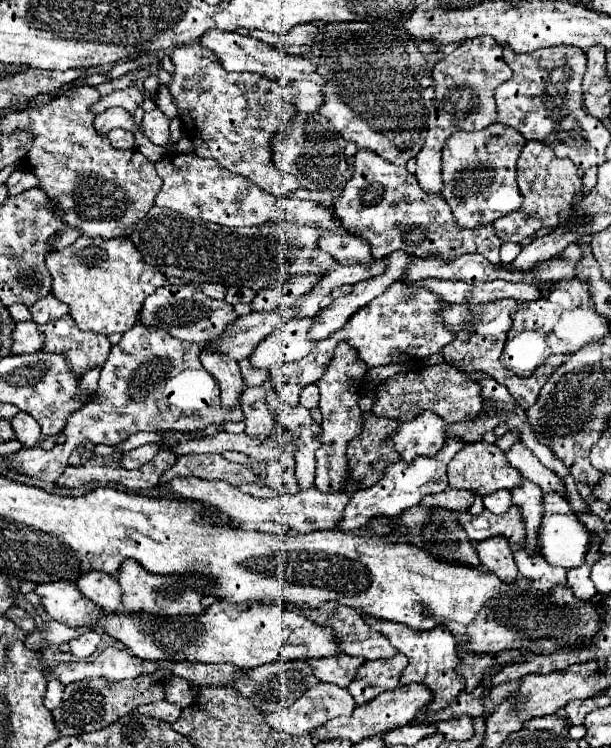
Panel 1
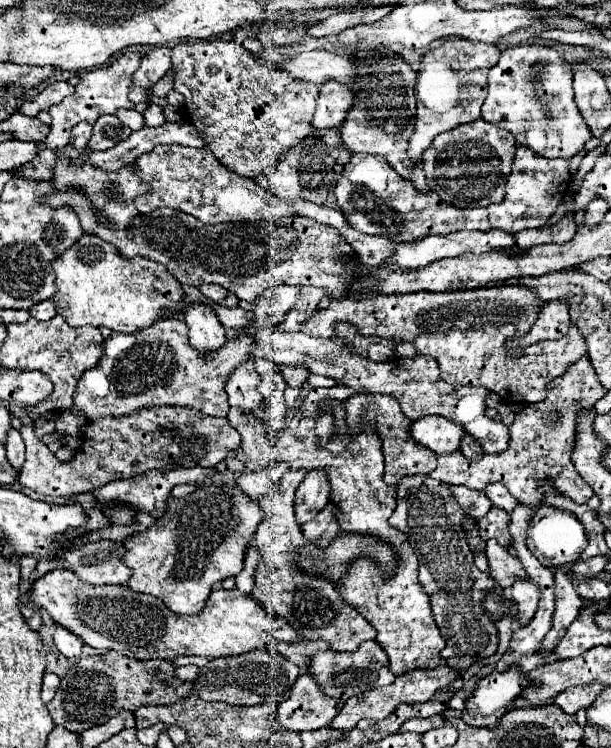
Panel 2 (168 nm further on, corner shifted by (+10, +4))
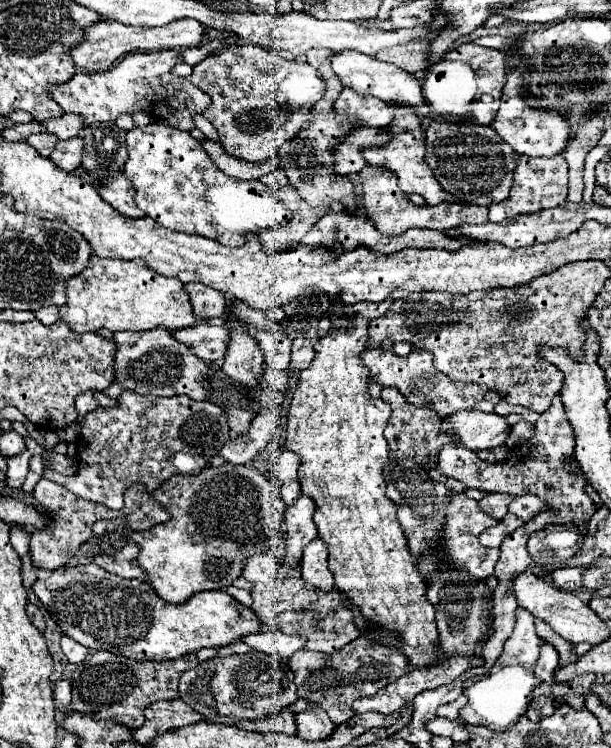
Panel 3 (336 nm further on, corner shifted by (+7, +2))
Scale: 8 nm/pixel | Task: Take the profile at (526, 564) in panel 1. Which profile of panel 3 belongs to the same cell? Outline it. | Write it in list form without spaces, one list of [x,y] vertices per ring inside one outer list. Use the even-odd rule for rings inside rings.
[[[517,607],[515,617],[517,617],[515,631],[505,641],[503,655],[499,655],[499,659],[495,661],[487,675],[477,675],[465,682],[469,684],[464,689],[469,703],[461,709],[459,715],[469,725],[485,725],[487,729],[493,731],[505,731],[513,727],[513,723],[517,723],[517,719],[525,715],[529,709],[529,701],[533,699],[531,691],[539,685],[539,679],[533,673],[533,665],[539,657],[541,639],[537,639],[535,633],[535,617],[527,609]]]

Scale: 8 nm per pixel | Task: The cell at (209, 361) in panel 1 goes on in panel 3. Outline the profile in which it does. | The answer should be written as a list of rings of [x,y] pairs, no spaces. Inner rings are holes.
[[[191,283],[187,285],[187,293],[191,297],[191,305],[197,321],[209,321],[211,317],[221,317],[221,313],[225,311],[225,297],[221,291],[213,287]]]

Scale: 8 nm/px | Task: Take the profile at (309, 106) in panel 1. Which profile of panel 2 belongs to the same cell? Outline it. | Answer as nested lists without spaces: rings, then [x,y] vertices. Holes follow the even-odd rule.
[[[324,83],[312,125],[340,127],[352,107],[354,107],[354,93],[350,91],[350,87],[342,83]]]

